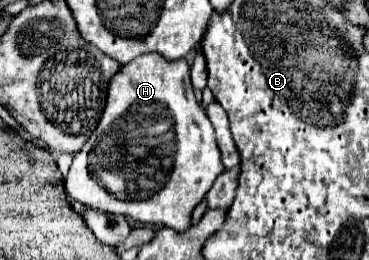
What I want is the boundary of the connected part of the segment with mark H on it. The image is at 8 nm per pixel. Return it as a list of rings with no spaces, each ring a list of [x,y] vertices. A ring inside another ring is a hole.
[[[139,55],[131,63],[123,65],[111,79],[107,89],[107,103],[99,125],[91,133],[83,149],[73,157],[69,175],[65,177],[65,191],[67,197],[71,197],[73,201],[79,201],[81,205],[95,211],[123,215],[141,223],[171,227],[183,233],[191,225],[191,211],[203,201],[205,193],[211,189],[223,169],[225,167],[221,163],[221,153],[215,143],[215,131],[211,127],[211,121],[207,119],[203,107],[193,95],[187,61],[183,59],[169,63],[161,55]],[[137,135],[143,137],[145,147],[137,147]],[[101,169],[121,175],[123,189],[111,191],[105,183],[93,183],[93,177]]]

